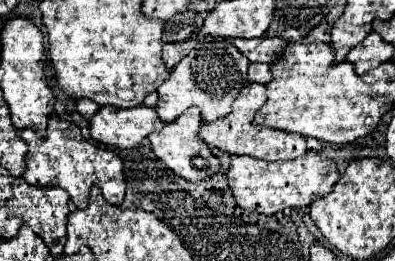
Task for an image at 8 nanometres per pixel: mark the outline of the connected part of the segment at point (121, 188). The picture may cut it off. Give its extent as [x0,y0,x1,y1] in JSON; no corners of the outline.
[19,117,125,209]

